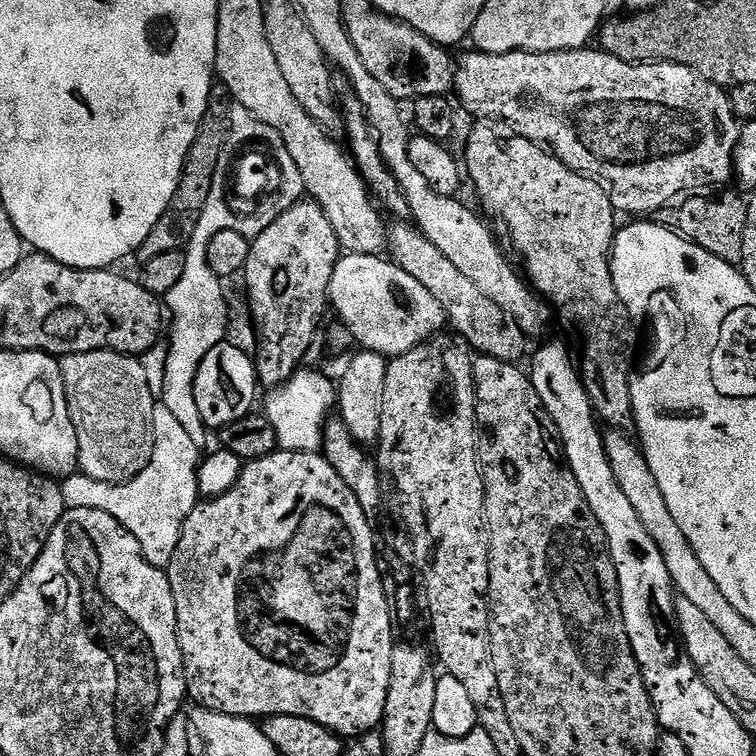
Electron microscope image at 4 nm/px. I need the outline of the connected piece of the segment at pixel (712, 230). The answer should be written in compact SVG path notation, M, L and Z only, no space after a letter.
M724 192L716 197L704 195L708 194L693 195L692 204L677 203L675 206L661 208L655 213L655 221L675 229L685 240L691 240L710 254L721 256L727 264L742 265L742 246L746 242L746 222L748 221L745 197L735 196L732 192Z

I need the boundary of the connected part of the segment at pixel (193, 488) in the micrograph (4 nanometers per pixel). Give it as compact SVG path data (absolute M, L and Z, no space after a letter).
M161 402L157 403L154 410L154 434L154 458L150 458L146 470L132 480L107 484L77 474L63 477L60 489L65 509L95 506L110 514L127 532L138 538L146 562L156 568L167 569L168 563L174 558L178 538L182 538L186 518L201 499L196 471L200 469L202 452L194 446L185 428Z

